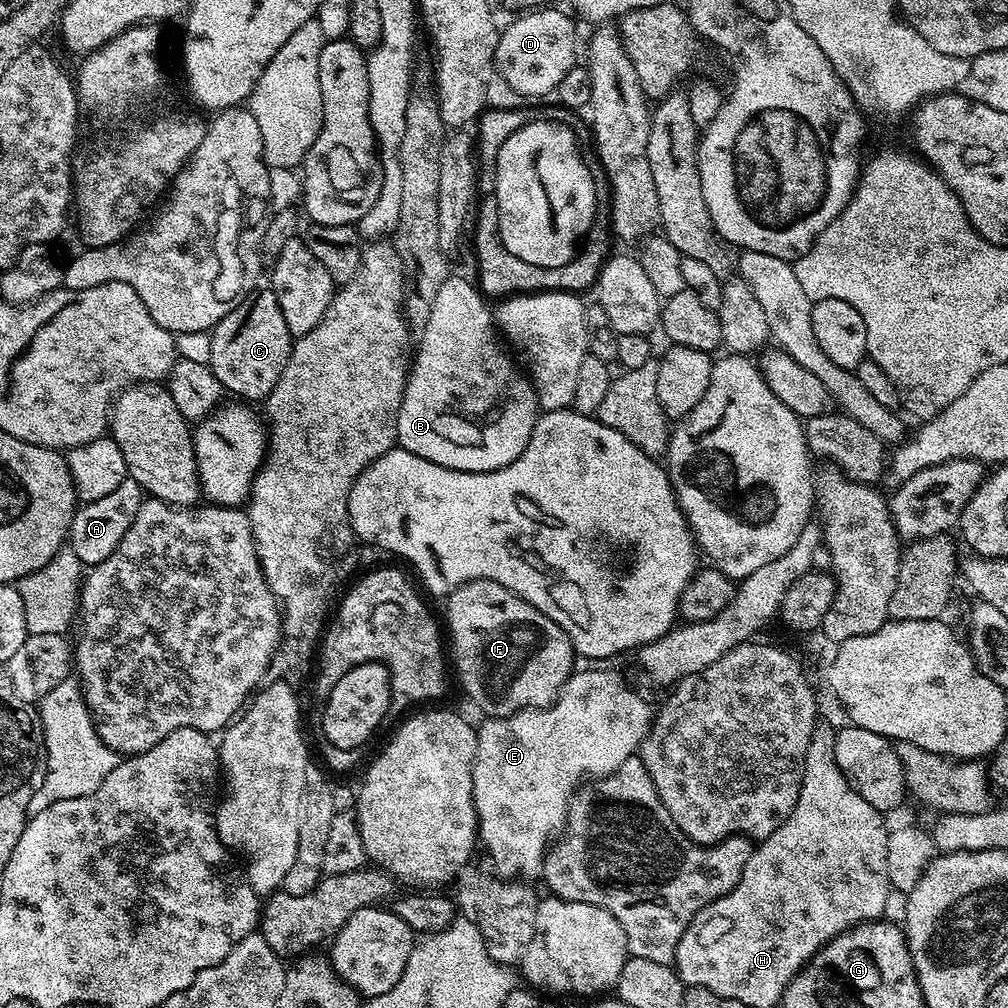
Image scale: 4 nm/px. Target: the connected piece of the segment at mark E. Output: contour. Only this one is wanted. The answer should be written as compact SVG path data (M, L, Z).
M588 666L585 672L573 671L568 681L562 686L562 690L556 696L553 704L544 708L524 708L509 716L493 716L485 719L484 725L476 728L476 753L472 763L472 797L476 807L476 819L478 821L478 840L486 851L492 852L491 871L501 878L532 878L539 877L544 870L544 858L548 855L550 845L563 833L565 824L568 823L568 803L581 784L589 778L608 776L622 762L633 759L637 755L640 743L644 735L652 726L654 708L651 708L622 677L616 672L607 672L604 666Z

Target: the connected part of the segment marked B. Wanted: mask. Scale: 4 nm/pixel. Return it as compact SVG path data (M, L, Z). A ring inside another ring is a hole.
M449 274L446 282L442 282L442 290L438 290L438 298L434 298L430 322L426 322L424 331L418 336L420 353L417 356L415 353L408 381L404 383L396 442L410 454L425 456L430 462L450 470L493 472L514 462L514 458L526 450L526 442L530 442L530 434L541 407L531 379L521 371L511 355L508 357L500 349L497 329L490 323L489 317L488 320L484 317L489 301L479 287L469 280Z

